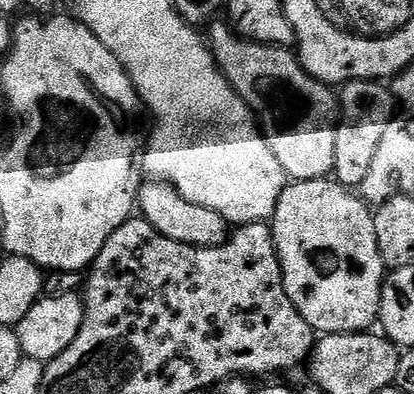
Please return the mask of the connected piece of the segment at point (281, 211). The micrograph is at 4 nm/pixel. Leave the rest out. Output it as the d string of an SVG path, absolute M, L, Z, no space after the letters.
M333 178L295 180L280 194L272 217L274 245L282 263L284 286L296 310L310 323L315 333L365 332L378 319L384 269L376 246L373 211L361 195Z

